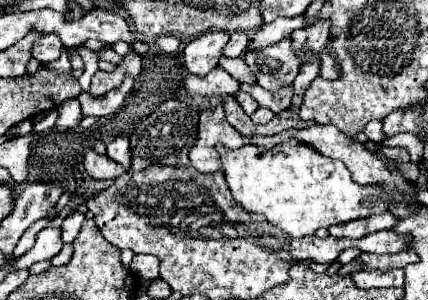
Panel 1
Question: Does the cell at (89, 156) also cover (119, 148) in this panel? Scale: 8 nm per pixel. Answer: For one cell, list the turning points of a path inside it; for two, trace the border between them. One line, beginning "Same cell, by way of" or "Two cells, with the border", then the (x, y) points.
Two cells, with the border (106, 153), (109, 155), (109, 158), (112, 158), (115, 162), (118, 162), (121, 166), (123, 166), (123, 168), (125, 168), (126, 171)

